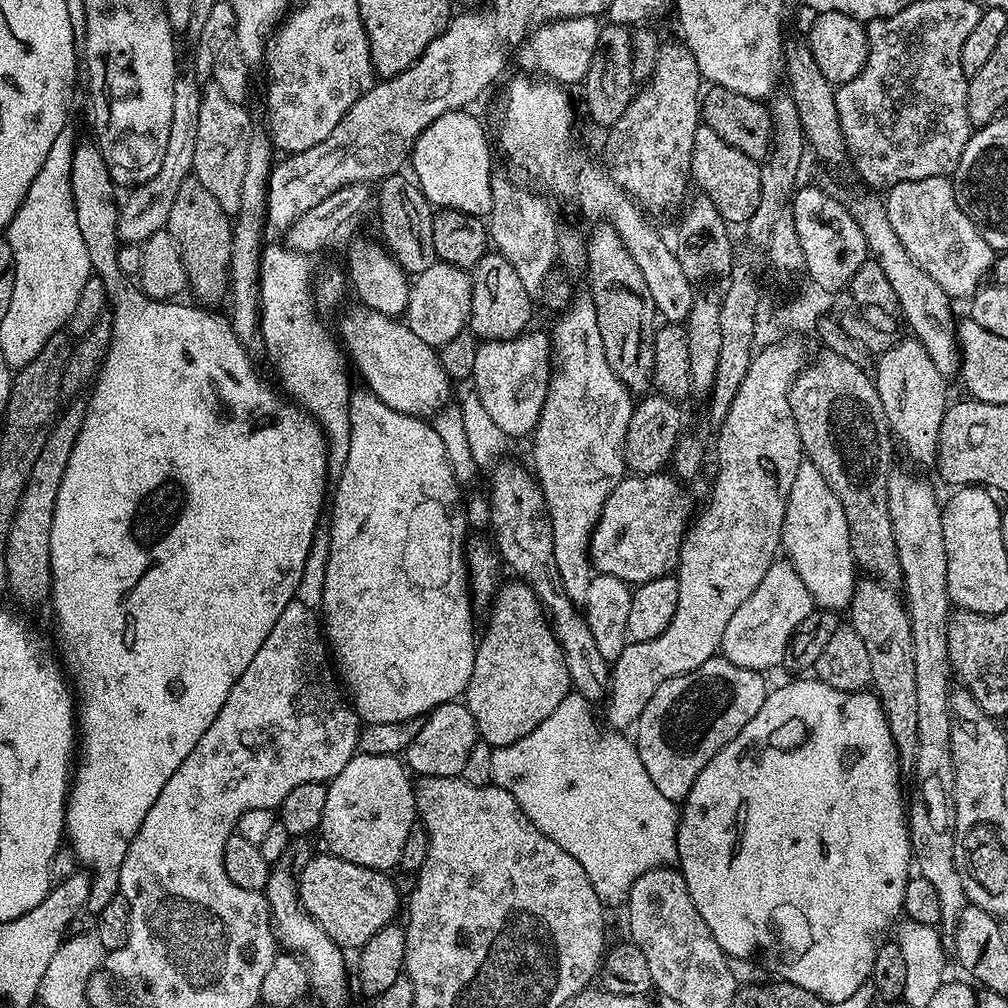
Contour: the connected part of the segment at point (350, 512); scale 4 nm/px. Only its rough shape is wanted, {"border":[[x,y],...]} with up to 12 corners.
{"border":[[353,391],[322,628],[364,724],[478,647],[438,430]]}

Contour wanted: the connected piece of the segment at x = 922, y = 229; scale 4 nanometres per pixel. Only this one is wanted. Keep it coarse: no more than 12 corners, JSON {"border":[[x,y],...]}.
{"border":[[949,177],[895,184],[898,242],[949,298],[976,295],[994,253]]}

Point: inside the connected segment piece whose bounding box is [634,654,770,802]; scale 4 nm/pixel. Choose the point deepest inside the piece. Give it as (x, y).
(690, 718)

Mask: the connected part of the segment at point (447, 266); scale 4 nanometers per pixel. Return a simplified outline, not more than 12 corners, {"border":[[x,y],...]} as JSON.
{"border":[[437,262],[411,281],[406,323],[439,350],[468,328],[472,276]]}

